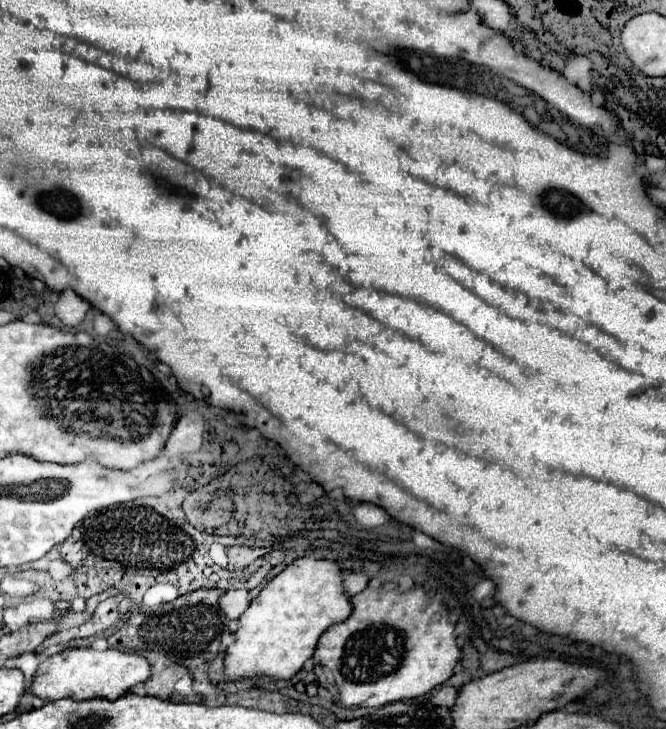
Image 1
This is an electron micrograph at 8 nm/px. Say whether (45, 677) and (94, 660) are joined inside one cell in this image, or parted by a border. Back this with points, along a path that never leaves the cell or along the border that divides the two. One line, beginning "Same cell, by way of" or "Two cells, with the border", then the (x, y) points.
Same cell, by way of (64, 669)

